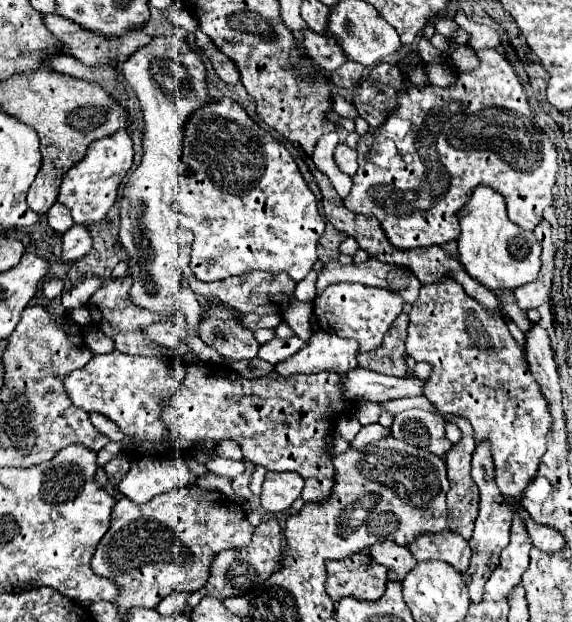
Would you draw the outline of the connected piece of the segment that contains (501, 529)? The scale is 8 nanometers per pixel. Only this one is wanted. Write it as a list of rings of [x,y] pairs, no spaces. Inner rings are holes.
[[[480,442],[480,446],[476,446],[476,450],[472,454],[472,478],[478,484],[478,490],[480,490],[480,514],[476,518],[474,534],[468,540],[470,550],[472,550],[470,566],[462,576],[464,576],[464,582],[468,586],[470,600],[478,602],[482,598],[486,580],[490,578],[490,574],[498,566],[498,556],[500,556],[502,548],[508,546],[508,536],[510,536],[510,524],[512,524],[514,510],[504,502],[504,496],[500,494],[500,490],[496,490],[496,480],[492,478],[492,446],[488,446],[488,442]]]

